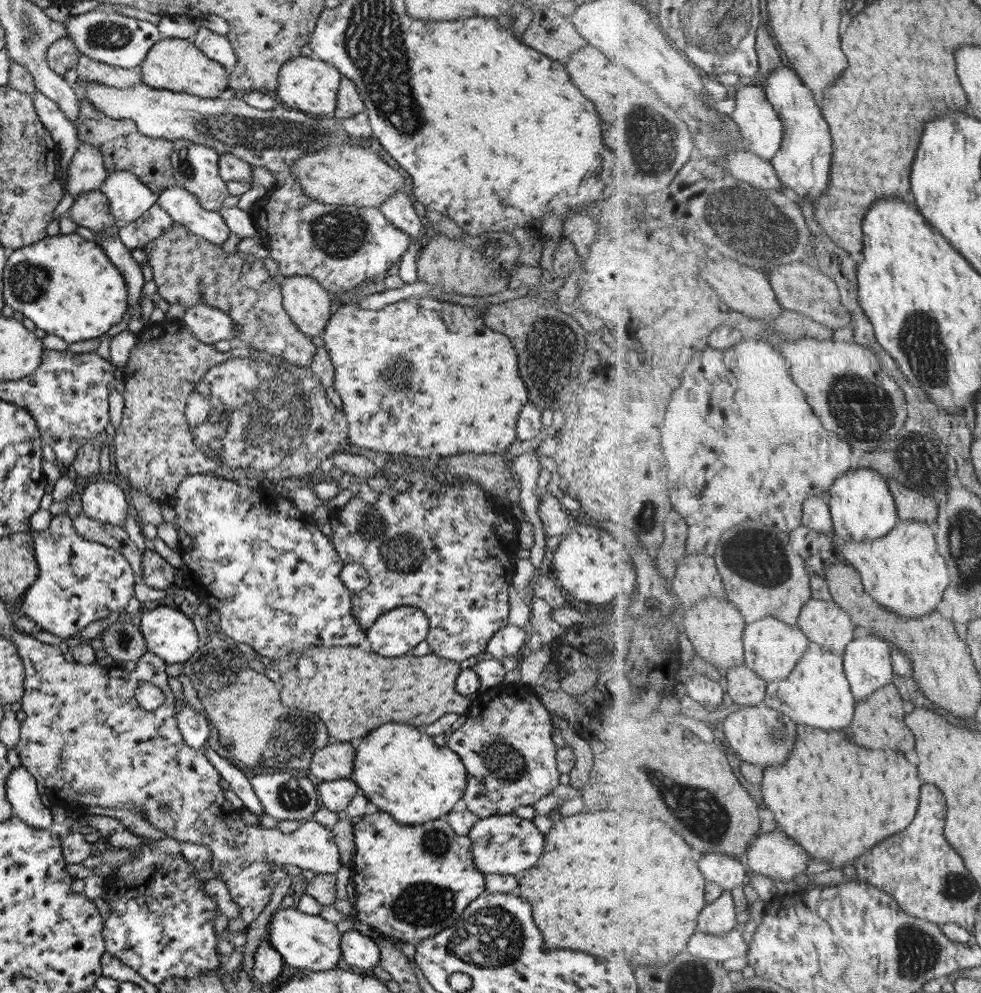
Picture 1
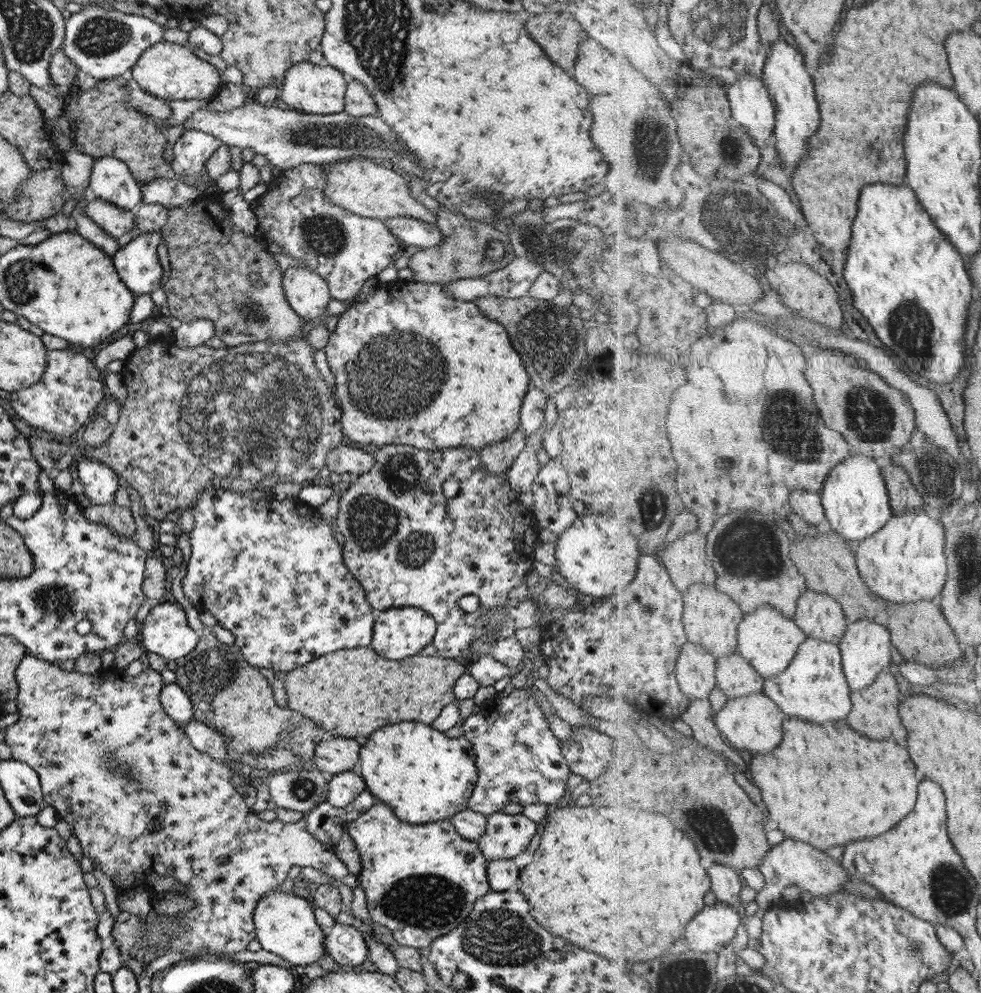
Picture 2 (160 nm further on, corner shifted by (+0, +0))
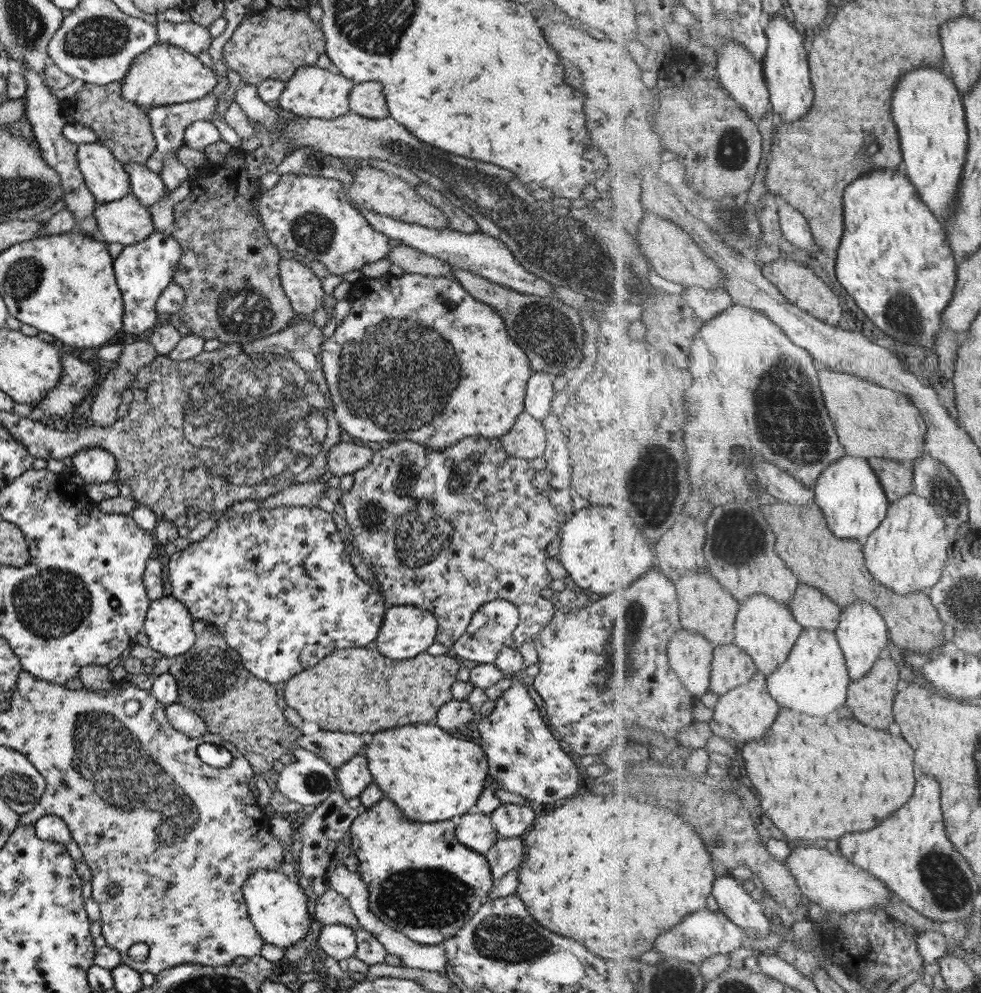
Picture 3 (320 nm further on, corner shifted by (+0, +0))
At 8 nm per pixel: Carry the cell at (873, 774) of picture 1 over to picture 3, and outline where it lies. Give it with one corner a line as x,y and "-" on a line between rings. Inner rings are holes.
781,708
781,712
762,739
746,742
741,746
746,771
743,776
749,778
756,789
763,812
777,826
788,840
802,843
819,839
839,840
847,832
863,832
875,828
881,820
893,816
899,808
910,800
915,792
915,770
913,770
913,748
905,742
903,736
893,736
887,730
873,730
861,724
857,718
839,718
839,722
827,724
827,728
817,728
811,734
807,744
805,736
799,734
799,718
791,708

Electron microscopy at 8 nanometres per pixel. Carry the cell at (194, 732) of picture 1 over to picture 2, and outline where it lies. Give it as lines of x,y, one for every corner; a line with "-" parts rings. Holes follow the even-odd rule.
177,683
163,684
158,699
164,713
171,717
171,720
174,720
175,724
181,726
181,728
193,719
190,698
187,698
187,695

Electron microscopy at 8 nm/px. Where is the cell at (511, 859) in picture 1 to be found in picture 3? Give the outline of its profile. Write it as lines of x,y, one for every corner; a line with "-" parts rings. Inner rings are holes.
503,803
490,814
490,822
499,838
522,838
533,826
533,811
522,804

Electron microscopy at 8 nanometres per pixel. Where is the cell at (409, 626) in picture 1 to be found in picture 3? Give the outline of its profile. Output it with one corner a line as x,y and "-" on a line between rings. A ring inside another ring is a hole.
411,605
390,606
384,611
381,625
372,647
385,658
403,660
425,652
437,634
435,617
425,609

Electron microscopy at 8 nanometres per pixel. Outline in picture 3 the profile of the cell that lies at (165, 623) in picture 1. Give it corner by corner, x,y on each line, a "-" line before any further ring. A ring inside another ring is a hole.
171,596
159,597
147,607
142,632
150,648
172,659
193,646
191,619
184,604

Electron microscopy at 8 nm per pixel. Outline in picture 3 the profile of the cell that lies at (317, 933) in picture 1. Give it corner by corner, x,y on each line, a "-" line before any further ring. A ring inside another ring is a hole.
255,870
244,882
243,899
247,916
265,944
285,950
303,938
309,919
306,906
308,898
303,894
301,882
293,883
280,871
273,870

